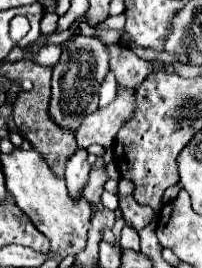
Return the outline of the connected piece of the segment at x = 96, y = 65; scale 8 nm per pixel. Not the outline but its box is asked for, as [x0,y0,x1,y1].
[50,35,108,129]

